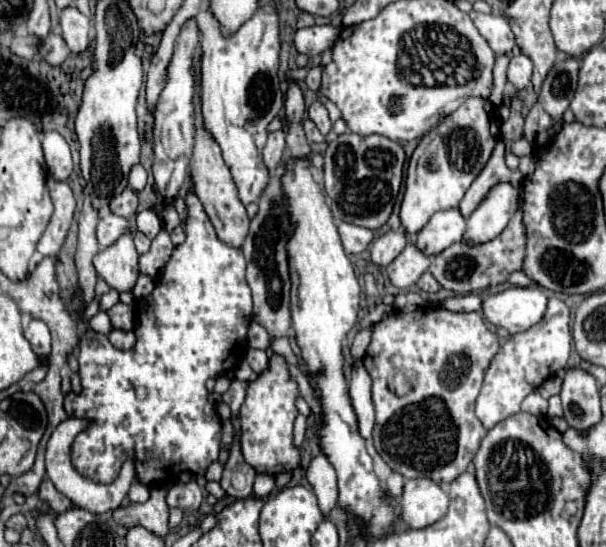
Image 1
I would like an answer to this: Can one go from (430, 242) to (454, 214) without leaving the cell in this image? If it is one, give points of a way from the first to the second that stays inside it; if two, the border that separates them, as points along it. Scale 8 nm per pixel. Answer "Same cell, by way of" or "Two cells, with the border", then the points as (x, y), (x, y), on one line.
Same cell, by way of (446, 236)

